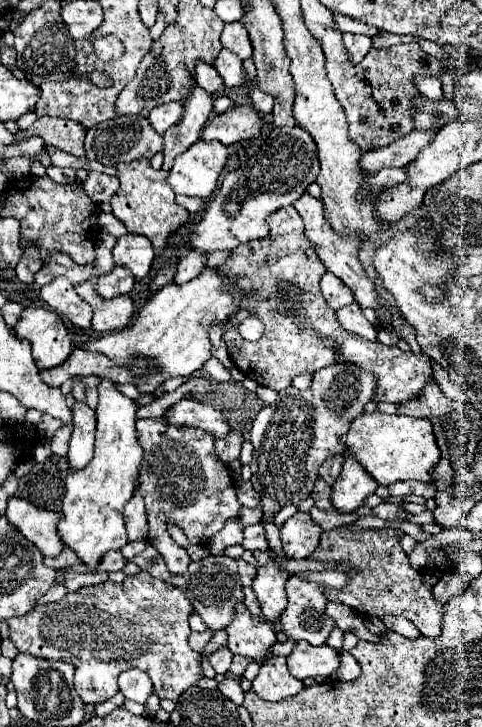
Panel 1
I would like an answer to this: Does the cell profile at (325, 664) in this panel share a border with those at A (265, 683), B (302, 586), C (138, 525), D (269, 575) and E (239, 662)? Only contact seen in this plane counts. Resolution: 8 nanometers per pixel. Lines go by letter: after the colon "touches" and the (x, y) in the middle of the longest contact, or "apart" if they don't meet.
A: touches (290, 671)
B: touches (311, 643)
C: apart
D: apart
E: apart

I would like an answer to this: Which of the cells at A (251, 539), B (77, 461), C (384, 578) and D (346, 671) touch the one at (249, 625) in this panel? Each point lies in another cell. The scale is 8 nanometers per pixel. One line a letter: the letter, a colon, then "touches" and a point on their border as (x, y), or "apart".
A: apart
B: apart
C: apart
D: apart

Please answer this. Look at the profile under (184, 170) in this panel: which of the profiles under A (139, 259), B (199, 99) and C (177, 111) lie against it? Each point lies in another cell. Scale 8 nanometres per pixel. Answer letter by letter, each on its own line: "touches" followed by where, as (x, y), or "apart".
A: apart
B: touches (182, 153)
C: apart

